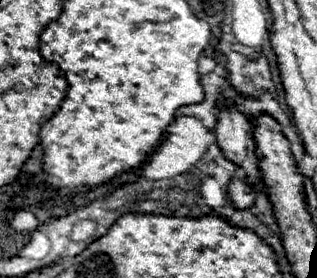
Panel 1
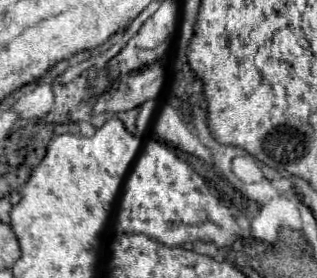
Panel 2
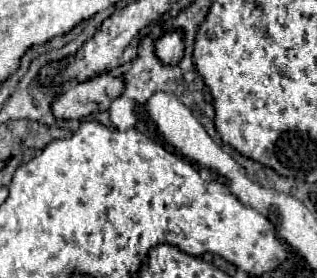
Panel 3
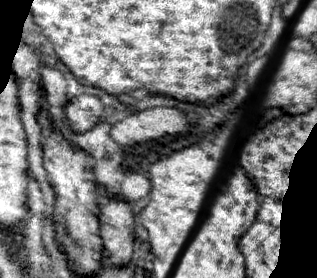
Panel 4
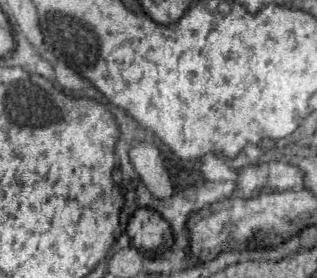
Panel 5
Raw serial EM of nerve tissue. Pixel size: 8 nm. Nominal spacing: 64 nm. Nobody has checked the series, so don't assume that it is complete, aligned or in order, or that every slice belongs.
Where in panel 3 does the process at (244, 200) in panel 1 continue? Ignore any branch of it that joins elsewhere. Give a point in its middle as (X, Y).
(170, 49)

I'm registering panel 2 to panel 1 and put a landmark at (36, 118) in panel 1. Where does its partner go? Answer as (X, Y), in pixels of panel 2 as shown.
(160, 252)

